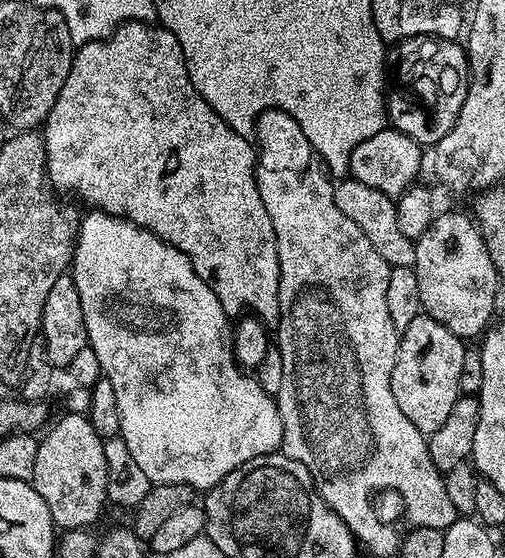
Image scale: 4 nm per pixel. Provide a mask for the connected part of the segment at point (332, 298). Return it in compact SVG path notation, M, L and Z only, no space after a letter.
M311 173L310 201L306 201L306 205L298 205L298 209L290 209L290 213L278 213L278 217L274 217L272 221L272 227L276 231L276 247L280 263L280 295L278 296L280 315L276 326L276 332L278 332L276 346L280 355L283 356L284 365L283 383L276 396L282 420L281 452L300 463L304 463L304 467L308 467L311 477L314 478L315 490L320 491L320 496L327 502L344 496L347 492L348 482L358 484L363 495L370 493L372 488L377 486L393 485L403 496L404 517L406 521L411 521L409 523L411 526L432 527L444 531L460 516L456 507L452 507L452 499L448 499L446 478L439 473L436 463L432 463L432 455L428 455L427 438L414 426L412 419L408 419L408 415L404 415L400 411L400 407L396 407L396 395L392 395L390 376L392 375L392 367L396 367L398 338L400 336L396 327L392 327L392 318L388 315L385 294L392 267L384 259L380 259L380 251L376 251L376 247L372 247L372 243L368 243L368 235L364 235L364 231L360 231L360 227L356 227L356 223L352 223L352 219L348 219L348 215L344 215L344 211L340 211L340 207L336 207L334 187L333 180L322 181L322 177L316 177Z

